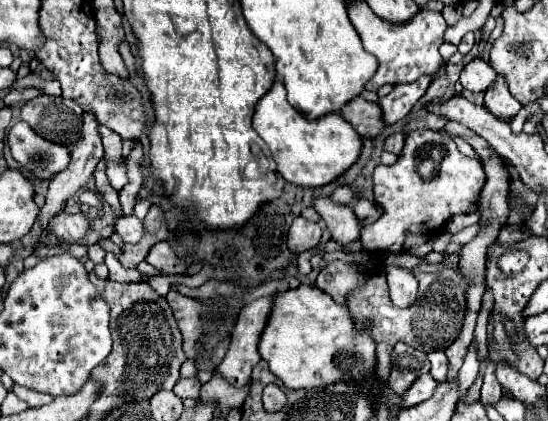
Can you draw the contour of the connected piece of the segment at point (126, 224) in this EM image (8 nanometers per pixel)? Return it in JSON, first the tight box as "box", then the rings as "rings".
{"box":[115,215,145,243],"rings":[[[121,215],[121,217],[117,217],[115,227],[117,227],[117,233],[123,237],[125,243],[137,243],[145,235],[143,221],[139,221],[137,217],[125,217],[125,215]]]}

